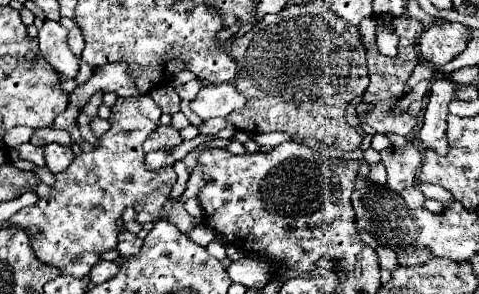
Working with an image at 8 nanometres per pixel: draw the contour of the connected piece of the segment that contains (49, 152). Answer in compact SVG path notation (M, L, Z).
M58 143L46 145L44 151L46 151L46 167L52 173L62 173L64 169L68 169L70 161L74 159L72 149L70 147L64 147L64 145L58 145Z

